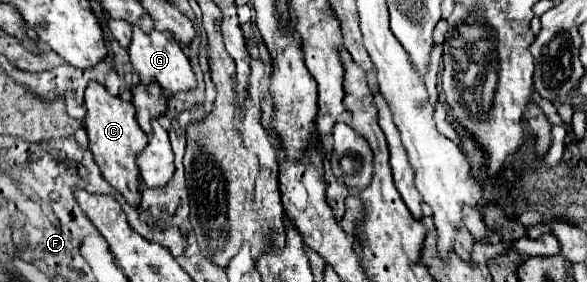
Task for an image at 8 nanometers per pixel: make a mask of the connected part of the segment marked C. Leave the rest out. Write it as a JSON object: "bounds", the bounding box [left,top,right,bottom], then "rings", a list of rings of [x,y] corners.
{"bounds":[85,81,149,203],"rings":[[[91,81],[85,89],[85,109],[87,109],[85,129],[87,129],[87,137],[89,137],[89,149],[95,157],[95,163],[99,165],[103,177],[115,189],[119,189],[129,203],[139,203],[139,185],[137,185],[139,169],[135,165],[135,157],[139,151],[145,149],[149,137],[145,135],[145,131],[139,127],[139,123],[135,119],[133,103],[111,95],[105,89],[105,85]]]}

